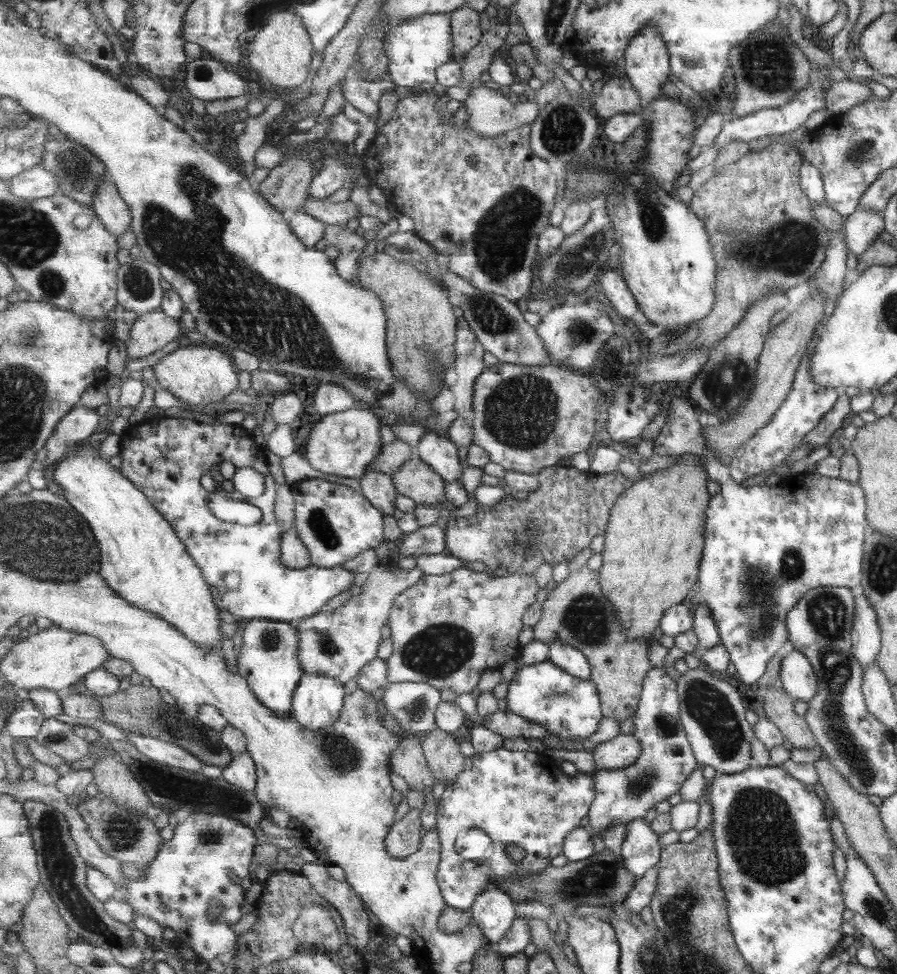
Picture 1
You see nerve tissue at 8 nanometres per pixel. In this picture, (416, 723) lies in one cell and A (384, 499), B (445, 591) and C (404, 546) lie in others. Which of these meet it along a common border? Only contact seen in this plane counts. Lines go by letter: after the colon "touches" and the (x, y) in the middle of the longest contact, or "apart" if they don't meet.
A: apart
B: touches (418, 681)
C: apart

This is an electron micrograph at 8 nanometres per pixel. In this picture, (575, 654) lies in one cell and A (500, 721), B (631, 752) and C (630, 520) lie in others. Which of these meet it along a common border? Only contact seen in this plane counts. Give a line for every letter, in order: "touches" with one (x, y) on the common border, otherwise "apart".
A: apart
B: apart
C: apart

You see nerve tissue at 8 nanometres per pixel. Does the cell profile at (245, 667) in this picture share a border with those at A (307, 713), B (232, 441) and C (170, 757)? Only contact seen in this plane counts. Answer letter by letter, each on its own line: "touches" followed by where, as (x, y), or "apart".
A: touches (294, 694)
B: touches (268, 619)
C: apart

